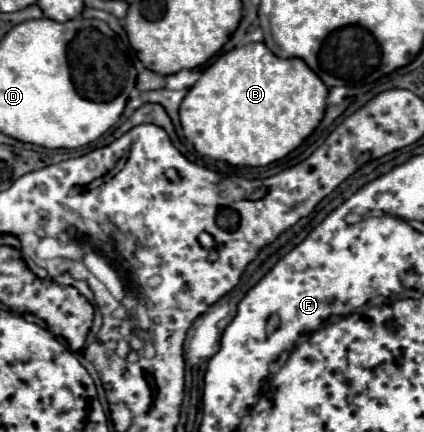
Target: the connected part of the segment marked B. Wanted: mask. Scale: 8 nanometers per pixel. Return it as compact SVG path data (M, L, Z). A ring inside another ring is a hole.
M247 43L219 55L187 91L181 103L181 127L201 155L241 167L263 167L299 147L323 119L325 107L327 87L303 59L281 59L265 43Z

